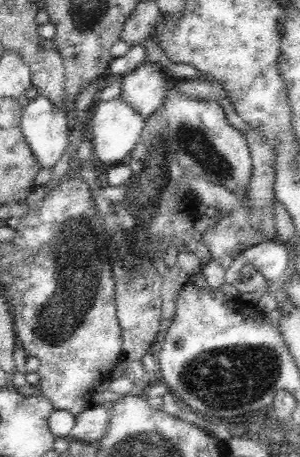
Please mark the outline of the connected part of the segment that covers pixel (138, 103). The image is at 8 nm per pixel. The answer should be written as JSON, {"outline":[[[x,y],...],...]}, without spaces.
{"outline":[[[145,62],[122,77],[121,99],[146,119],[160,107],[167,94],[168,74],[158,64]]]}

